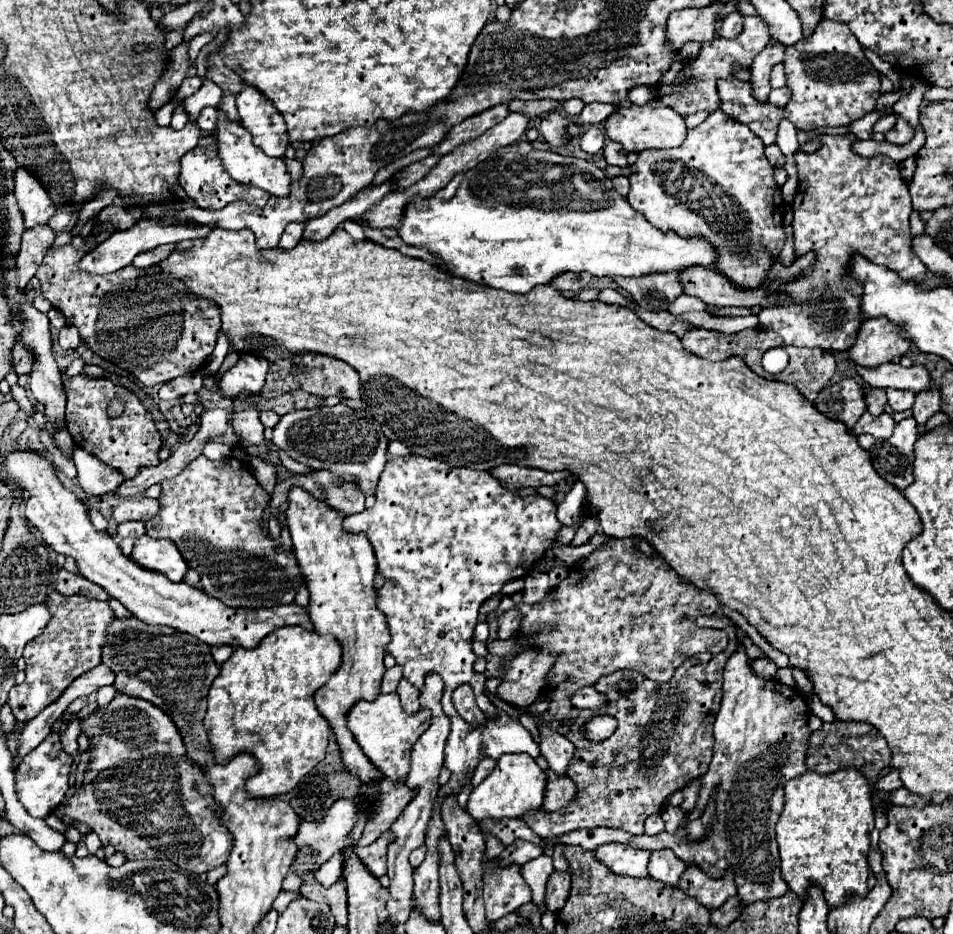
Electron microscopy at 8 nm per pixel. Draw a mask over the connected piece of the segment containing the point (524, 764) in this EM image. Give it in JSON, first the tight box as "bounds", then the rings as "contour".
{"bounds":[466,753,546,821],"contour":[[[526,753],[502,755],[498,759],[494,771],[478,787],[472,789],[466,811],[472,815],[474,821],[520,817],[528,811],[542,807],[544,787],[546,787],[546,775],[530,755],[526,755]]]}

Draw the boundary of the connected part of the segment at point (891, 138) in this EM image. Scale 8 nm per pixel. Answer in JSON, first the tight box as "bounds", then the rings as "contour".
{"bounds":[886,117,912,145],"contour":[[[898,117],[894,129],[886,133],[886,141],[894,145],[906,145],[910,139],[912,139],[912,127],[902,117]]]}

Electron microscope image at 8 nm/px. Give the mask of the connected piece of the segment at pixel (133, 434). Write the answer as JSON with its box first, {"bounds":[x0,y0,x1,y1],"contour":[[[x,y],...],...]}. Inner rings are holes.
{"bounds":[62,373,162,479],"contour":[[[62,373],[62,383],[68,397],[66,429],[70,431],[78,447],[86,449],[106,465],[118,469],[124,475],[124,479],[134,477],[140,467],[152,467],[160,463],[158,451],[162,445],[162,437],[160,433],[156,437],[152,415],[146,411],[146,407],[132,391],[114,385],[110,379],[94,379],[88,375],[68,377],[66,373]],[[114,399],[124,399],[124,411],[118,417],[110,417],[106,411]]]}

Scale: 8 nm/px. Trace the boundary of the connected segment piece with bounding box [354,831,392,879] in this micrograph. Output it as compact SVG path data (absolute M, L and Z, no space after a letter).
M386 831L372 845L368 845L368 847L354 847L356 857L378 879L386 873L386 847L388 847L388 839L392 839L392 835L388 835L388 831Z

